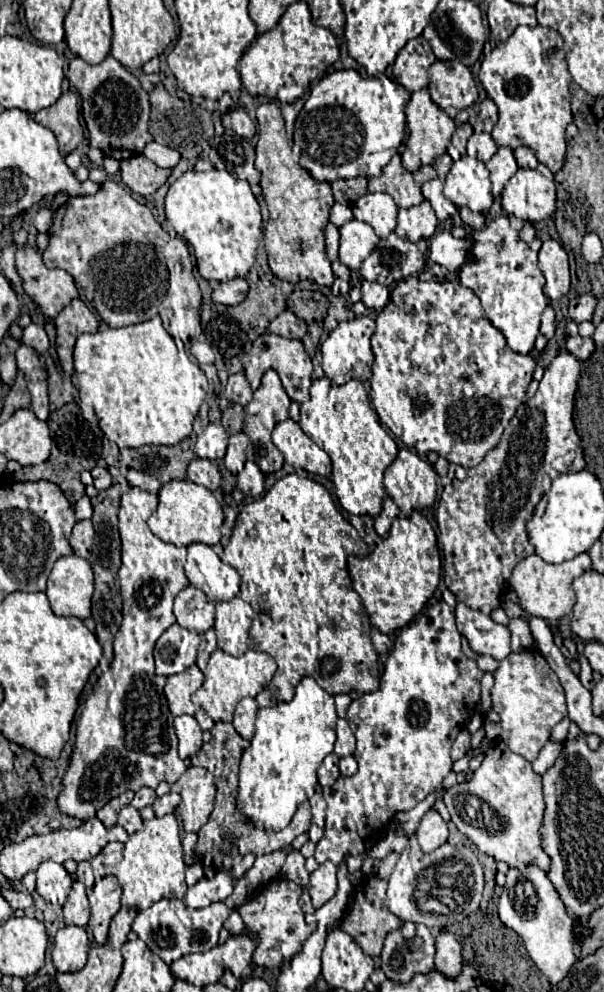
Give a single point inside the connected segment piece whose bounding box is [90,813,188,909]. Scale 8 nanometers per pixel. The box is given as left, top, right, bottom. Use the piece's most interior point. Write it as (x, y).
(151, 866)

